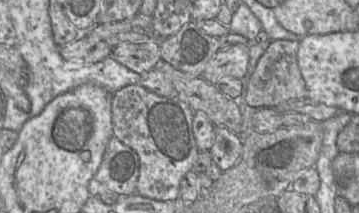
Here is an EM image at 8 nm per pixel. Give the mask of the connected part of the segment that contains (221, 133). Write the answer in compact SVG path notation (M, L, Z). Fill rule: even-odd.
M215 126L213 144L209 150L222 172L236 165L243 152L243 138L224 126Z

